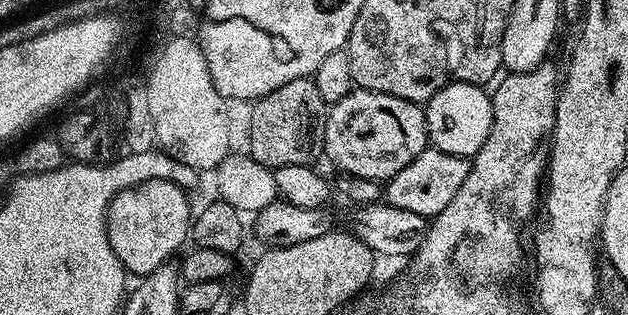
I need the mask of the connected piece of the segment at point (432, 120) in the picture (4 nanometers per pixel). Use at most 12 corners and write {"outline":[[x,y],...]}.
{"outline":[[450,82],[425,104],[430,145],[471,158],[493,124],[491,94]]}

